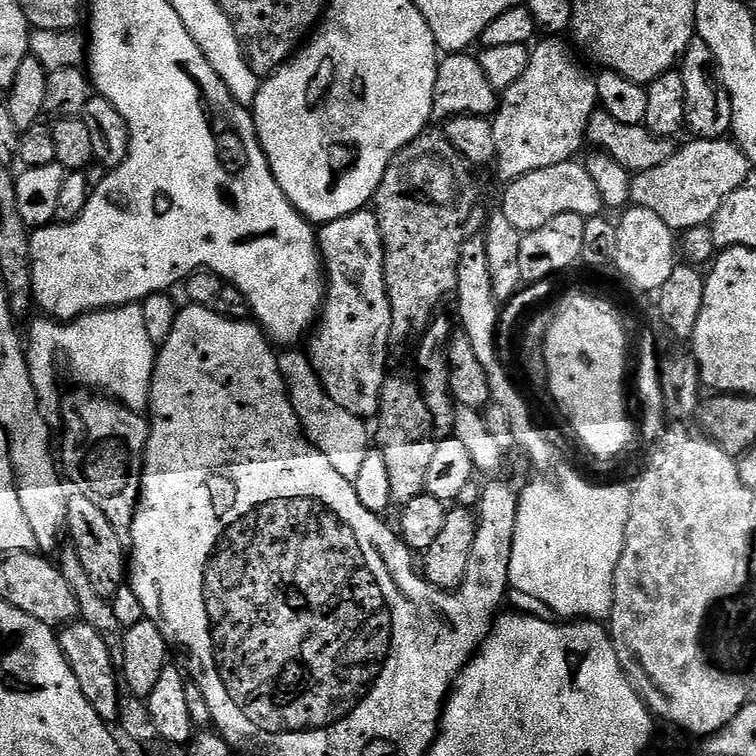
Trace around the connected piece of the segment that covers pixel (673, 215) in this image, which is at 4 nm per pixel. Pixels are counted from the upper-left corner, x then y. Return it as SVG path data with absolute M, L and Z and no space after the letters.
M699 138L688 144L677 147L676 153L662 166L654 166L654 170L637 172L632 177L631 203L638 208L654 210L666 226L673 230L703 228L711 225L714 214L734 190L745 187L749 183L750 165L744 151L731 139L702 140Z

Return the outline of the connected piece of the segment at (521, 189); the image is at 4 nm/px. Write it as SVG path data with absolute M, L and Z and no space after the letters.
M573 158L558 162L558 166L546 166L546 170L534 170L511 181L504 192L502 211L510 224L521 234L542 230L546 222L558 218L558 214L578 214L582 217L598 216L605 211L604 199L598 192L594 178L590 178L587 167Z

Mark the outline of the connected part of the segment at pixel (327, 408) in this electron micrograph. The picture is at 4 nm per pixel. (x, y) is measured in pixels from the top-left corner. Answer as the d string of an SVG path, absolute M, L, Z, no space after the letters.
M284 350L279 353L280 373L288 385L288 395L292 397L292 405L296 416L300 420L300 426L304 429L308 441L319 452L330 458L330 466L342 474L342 478L356 482L364 472L364 463L368 460L368 436L370 440L370 428L359 416L350 414L350 410L342 410L334 398L322 386L312 369L312 361L300 350Z

